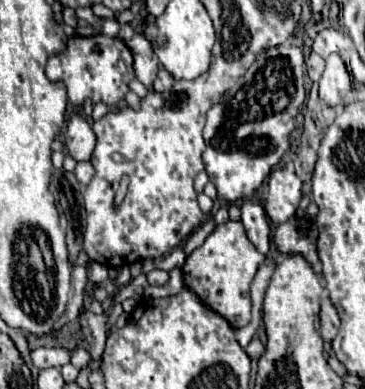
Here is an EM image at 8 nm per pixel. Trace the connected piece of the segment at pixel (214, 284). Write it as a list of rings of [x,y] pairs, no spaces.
[[[224,222],[220,224],[206,242],[196,248],[182,268],[184,274],[184,286],[192,290],[202,304],[212,308],[216,314],[226,318],[234,328],[242,328],[250,322],[250,282],[258,270],[258,266],[264,262],[264,254],[260,254],[254,244],[248,240],[242,222]]]

